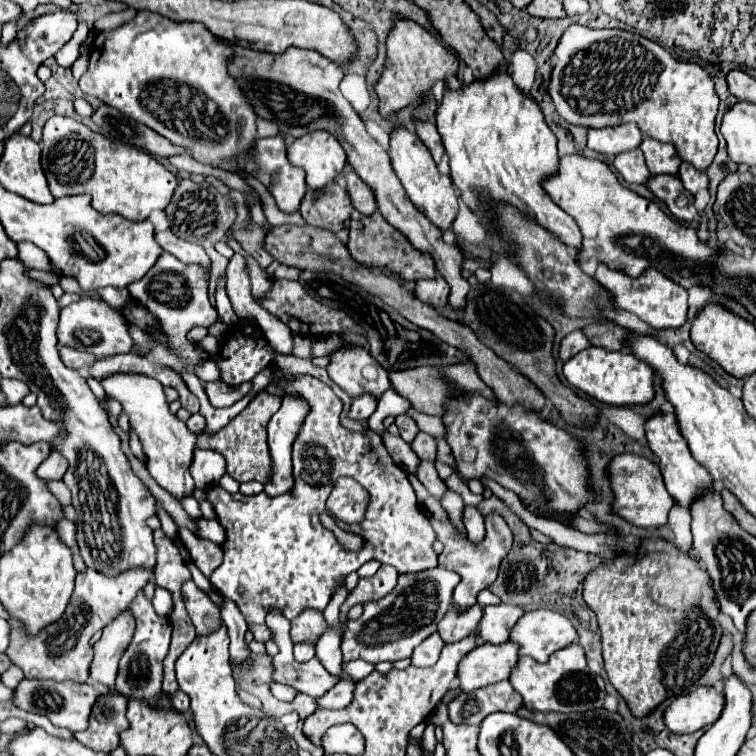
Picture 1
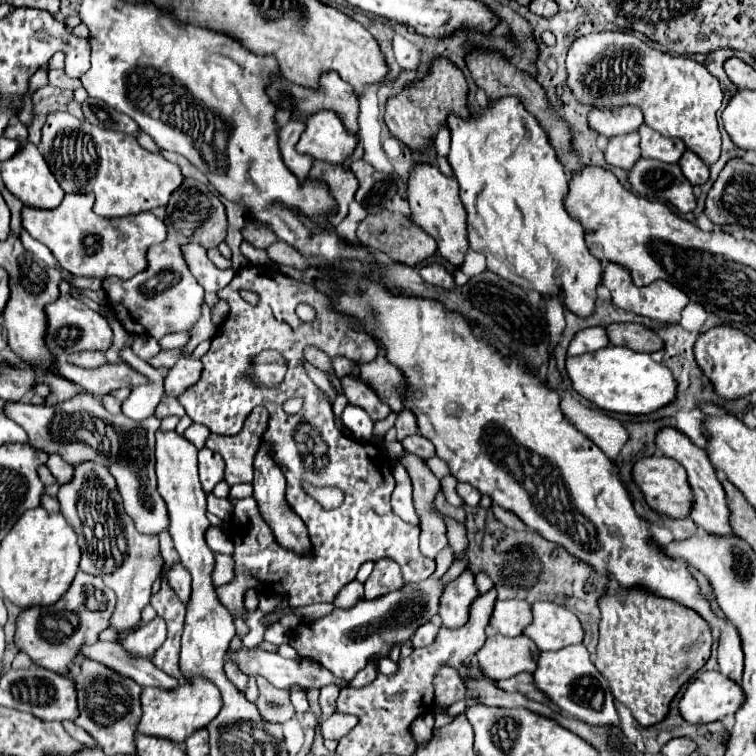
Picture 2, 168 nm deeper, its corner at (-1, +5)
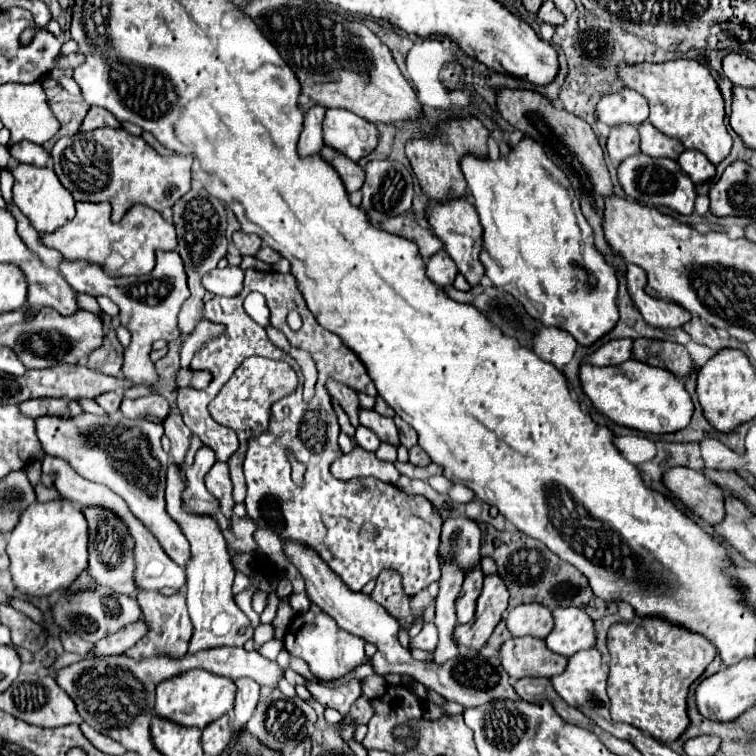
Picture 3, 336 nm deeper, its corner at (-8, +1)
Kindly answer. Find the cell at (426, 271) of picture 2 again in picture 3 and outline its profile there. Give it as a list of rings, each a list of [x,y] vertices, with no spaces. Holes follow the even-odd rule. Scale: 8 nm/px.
[[[440,250],[438,254],[434,254],[434,256],[428,260],[428,264],[426,264],[426,274],[428,274],[428,278],[430,278],[436,286],[452,286],[456,274],[458,274],[458,268],[456,268],[454,260]]]

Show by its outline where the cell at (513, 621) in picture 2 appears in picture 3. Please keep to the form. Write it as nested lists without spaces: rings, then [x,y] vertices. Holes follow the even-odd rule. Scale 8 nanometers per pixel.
[[[520,604],[510,608],[506,626],[512,636],[544,638],[552,630],[552,612],[542,604]]]

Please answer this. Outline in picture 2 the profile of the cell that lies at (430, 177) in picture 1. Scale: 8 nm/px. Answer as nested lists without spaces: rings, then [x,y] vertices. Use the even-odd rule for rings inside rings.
[[[417,164],[415,170],[411,172],[407,194],[411,206],[411,220],[437,240],[439,246],[437,250],[449,264],[461,266],[469,250],[469,244],[467,244],[467,212],[459,196],[457,180],[443,176],[431,164]]]

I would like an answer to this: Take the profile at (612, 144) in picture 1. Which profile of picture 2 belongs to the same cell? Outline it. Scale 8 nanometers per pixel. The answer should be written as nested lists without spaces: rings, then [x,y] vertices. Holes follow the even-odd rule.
[[[637,106],[591,108],[589,112],[589,126],[607,138],[635,132],[641,124],[643,124],[643,112]]]

